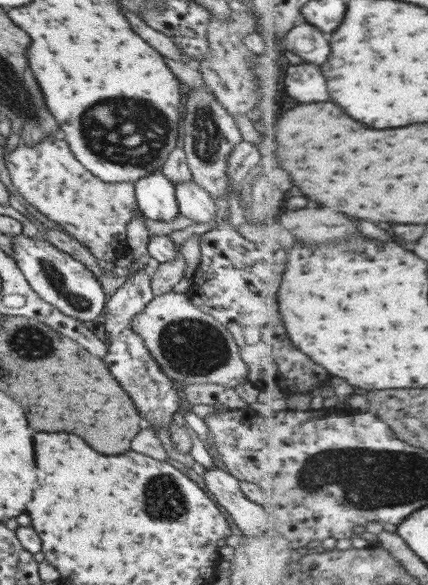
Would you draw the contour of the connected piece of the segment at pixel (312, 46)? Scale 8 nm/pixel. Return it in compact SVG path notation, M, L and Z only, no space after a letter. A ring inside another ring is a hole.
M302 20L289 32L283 50L292 51L318 66L324 66L332 56L332 46L326 34L307 20Z

